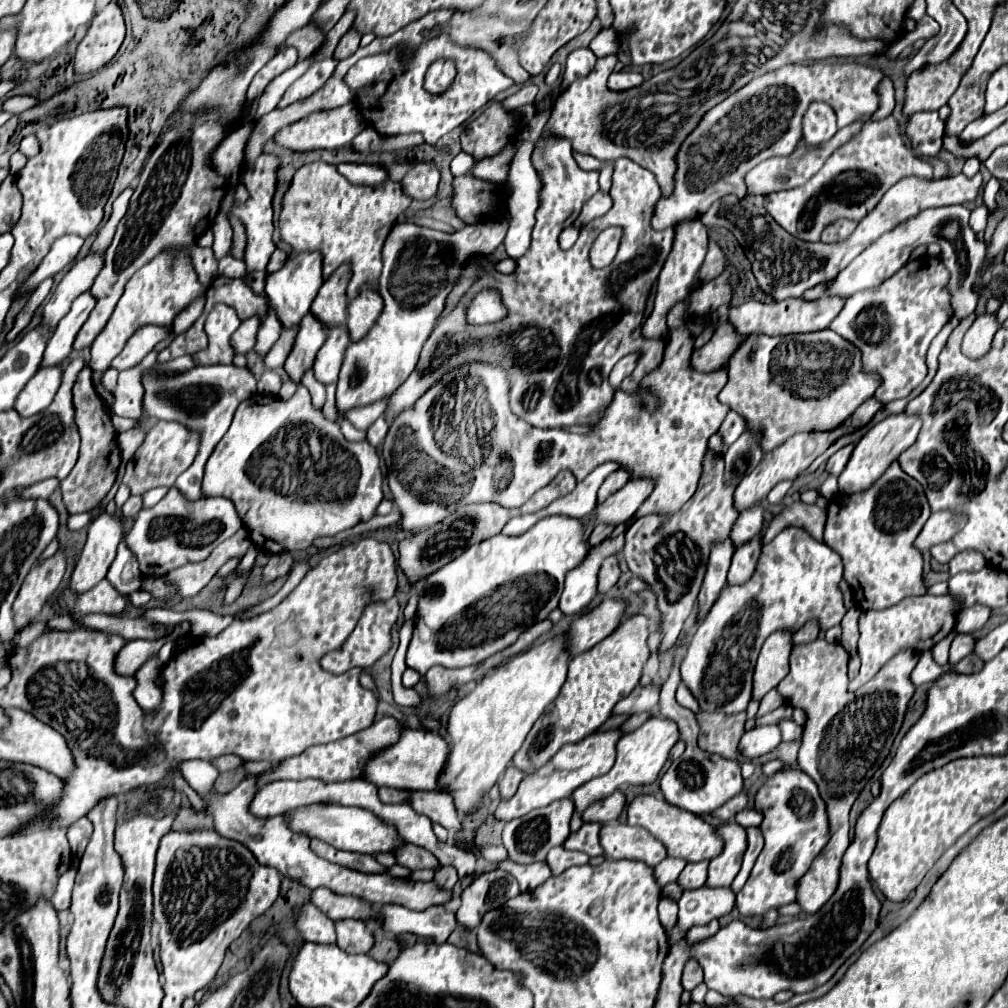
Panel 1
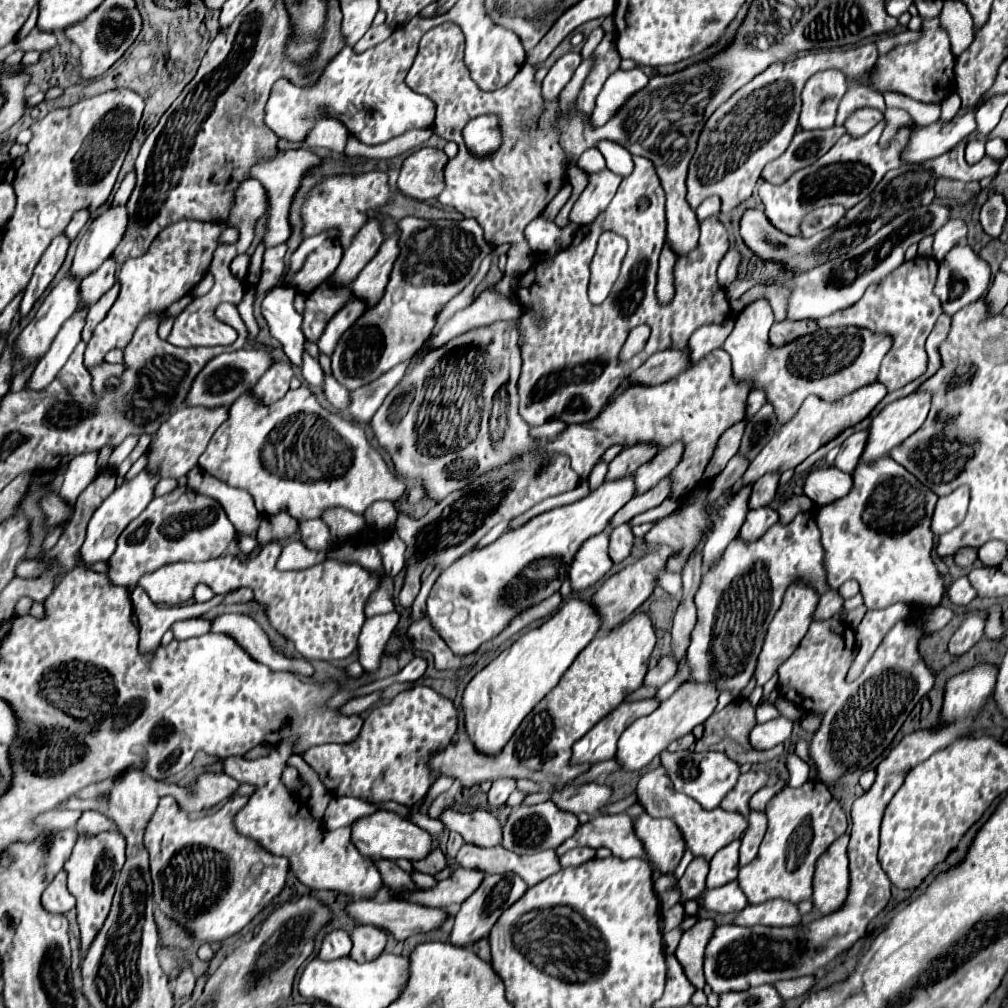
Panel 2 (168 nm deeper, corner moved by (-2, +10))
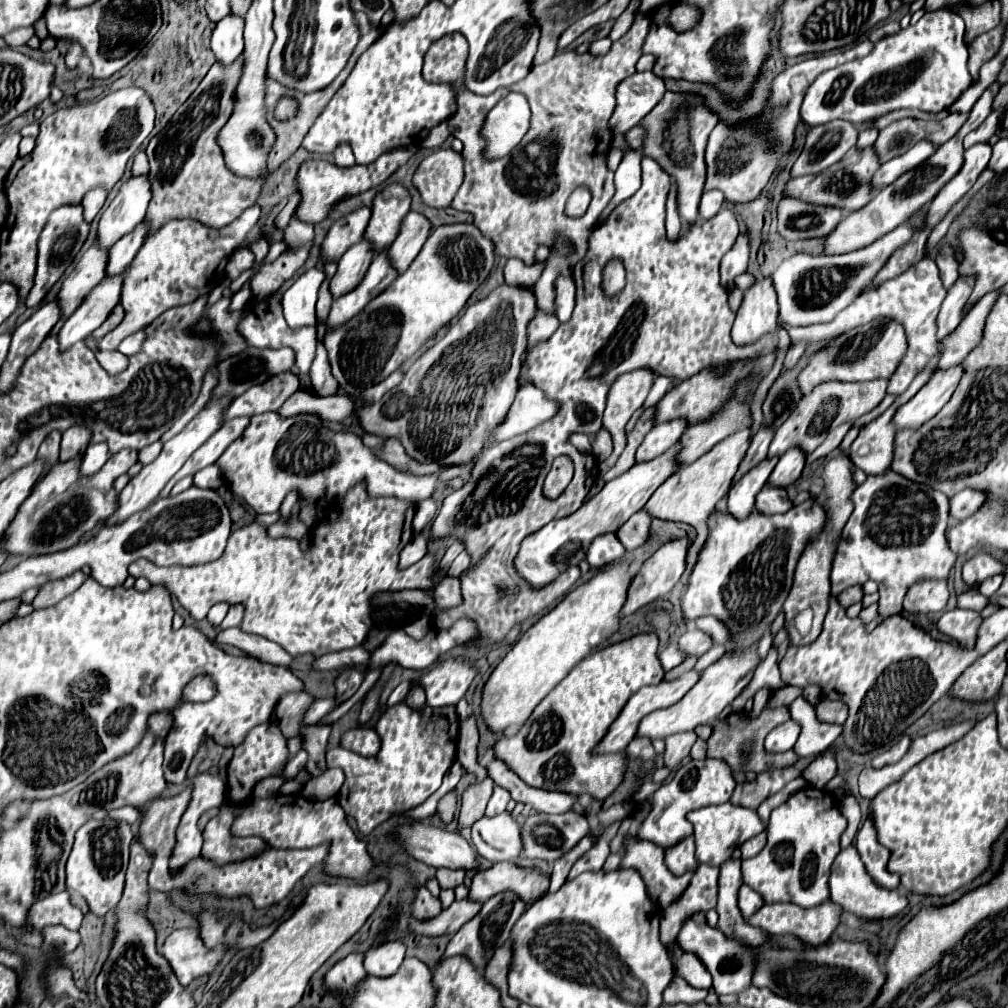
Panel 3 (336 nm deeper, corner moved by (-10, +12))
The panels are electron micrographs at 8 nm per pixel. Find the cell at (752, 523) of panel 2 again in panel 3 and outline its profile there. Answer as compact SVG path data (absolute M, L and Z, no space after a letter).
M764 487L756 497L756 509L762 515L782 515L790 511L792 501L788 499L788 493L784 489L772 489Z

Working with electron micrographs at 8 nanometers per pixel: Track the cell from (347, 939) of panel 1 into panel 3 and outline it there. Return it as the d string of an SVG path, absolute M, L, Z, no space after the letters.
M388 941L374 945L364 953L364 969L370 975L378 975L378 977L392 975L400 967L404 953L406 947L402 941Z

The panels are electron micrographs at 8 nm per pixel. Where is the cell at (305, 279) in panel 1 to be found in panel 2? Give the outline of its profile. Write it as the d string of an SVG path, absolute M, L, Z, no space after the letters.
M330 229L330 233L320 233L314 237L306 237L302 245L292 255L292 261L304 261L300 269L288 269L286 285L294 285L298 293L310 293L318 283L330 277L340 259L342 245L338 245L338 231Z

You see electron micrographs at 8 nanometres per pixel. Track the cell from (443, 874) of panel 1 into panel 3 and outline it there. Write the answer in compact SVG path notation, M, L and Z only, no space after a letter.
M486 779L486 781L478 781L478 783L470 785L464 791L462 807L460 807L460 815L458 815L458 831L470 827L474 821L478 821L484 815L486 803L492 795L492 787L494 787L494 783L490 779Z

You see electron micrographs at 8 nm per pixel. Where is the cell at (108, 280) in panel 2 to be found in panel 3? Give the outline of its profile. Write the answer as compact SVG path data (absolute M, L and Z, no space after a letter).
M140 223L130 235L124 235L110 249L110 257L108 257L108 265L106 265L108 277L116 277L116 275L122 275L126 271L126 267L130 265L130 261L136 257L138 249L142 247L144 237L146 237L146 225Z

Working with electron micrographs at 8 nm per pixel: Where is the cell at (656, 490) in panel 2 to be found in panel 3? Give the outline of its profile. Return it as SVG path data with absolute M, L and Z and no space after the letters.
M740 429L730 439L724 439L718 443L718 447L712 447L706 455L702 455L698 461L680 467L674 475L670 475L648 499L644 505L644 511L652 517L666 519L666 521L680 521L680 523L690 523L696 527L697 536L688 549L686 558L686 568L682 576L682 582L687 586L689 576L696 564L698 555L704 547L704 541L708 537L708 515L716 509L716 505L726 497L730 489L730 481L750 445L750 431Z

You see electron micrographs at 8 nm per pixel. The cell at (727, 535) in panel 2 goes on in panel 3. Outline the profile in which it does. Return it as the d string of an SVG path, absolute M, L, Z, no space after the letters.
M764 459L750 473L746 473L730 491L728 491L728 513L734 519L746 519L754 511L754 499L764 487L768 475L772 473L778 459Z

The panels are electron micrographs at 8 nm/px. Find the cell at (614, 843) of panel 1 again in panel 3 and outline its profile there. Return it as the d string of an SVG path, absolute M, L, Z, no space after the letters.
M684 837L676 845L670 845L666 849L666 867L674 875L684 875L686 871L692 871L696 867L696 857L694 857L694 837Z

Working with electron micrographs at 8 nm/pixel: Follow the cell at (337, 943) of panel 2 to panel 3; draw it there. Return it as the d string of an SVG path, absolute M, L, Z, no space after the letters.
M350 953L332 965L332 969L326 973L324 979L330 989L334 989L342 995L350 995L354 991L356 983L360 983L364 977L366 977L366 971L362 967L362 955Z

